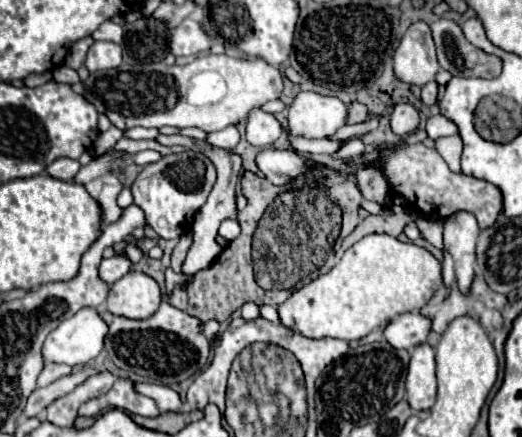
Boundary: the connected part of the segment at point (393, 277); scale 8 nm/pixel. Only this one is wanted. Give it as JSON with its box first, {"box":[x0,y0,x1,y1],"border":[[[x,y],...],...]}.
{"box":[277,233,443,341],"border":[[[375,233],[349,247],[329,273],[295,291],[277,311],[285,327],[305,337],[353,341],[363,339],[401,313],[419,311],[439,289],[443,289],[441,263],[427,249]]]}

